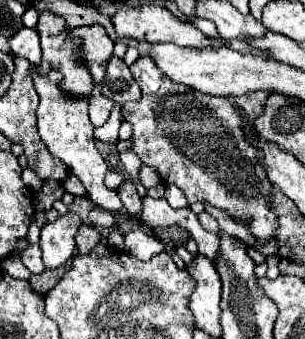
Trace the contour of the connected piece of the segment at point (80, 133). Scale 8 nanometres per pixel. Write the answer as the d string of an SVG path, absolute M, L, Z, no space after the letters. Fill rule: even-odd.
M51 68L49 72L29 72L33 76L33 86L39 94L39 106L37 106L37 126L39 126L39 136L49 148L49 152L59 158L67 168L83 182L87 188L89 202L105 208L105 210L119 210L123 208L119 194L113 190L107 190L103 184L103 178L107 174L107 162L95 148L95 138L93 138L93 124L87 116L87 100L85 98L73 98L61 88L61 72Z

